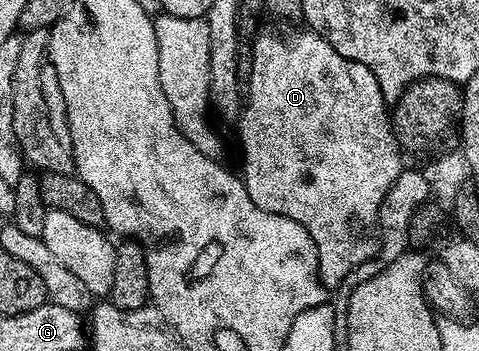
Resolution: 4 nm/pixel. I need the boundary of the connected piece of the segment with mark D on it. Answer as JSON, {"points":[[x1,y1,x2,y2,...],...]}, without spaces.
{"points":[[264,31,255,36,250,45,252,47,251,81,248,84,246,81,245,103,242,105,241,115,237,121,239,144,243,147,241,179,247,188,249,198,253,198,253,202,258,208,273,214,281,214,285,218,293,218,293,222,301,222,301,226,305,226,305,230,309,230,309,238,313,238,313,242,317,246,319,281,322,282,324,288,334,290,335,287,338,289,342,285,345,277,356,271,354,268,361,267,366,260,374,258,375,251,377,253,380,251,381,240,377,235,379,208,389,194,389,186,393,186,393,182,397,182,399,173,404,171,405,164,399,157,401,149,395,132,391,128,389,102,381,94,381,86,377,86,377,78,373,78,373,70,369,70,369,66,365,66,361,62,353,62,349,58,337,54,337,50,333,50,333,46,329,46,329,42,325,42,325,38,321,38,315,32,302,31,296,36,274,36,273,33]]}

